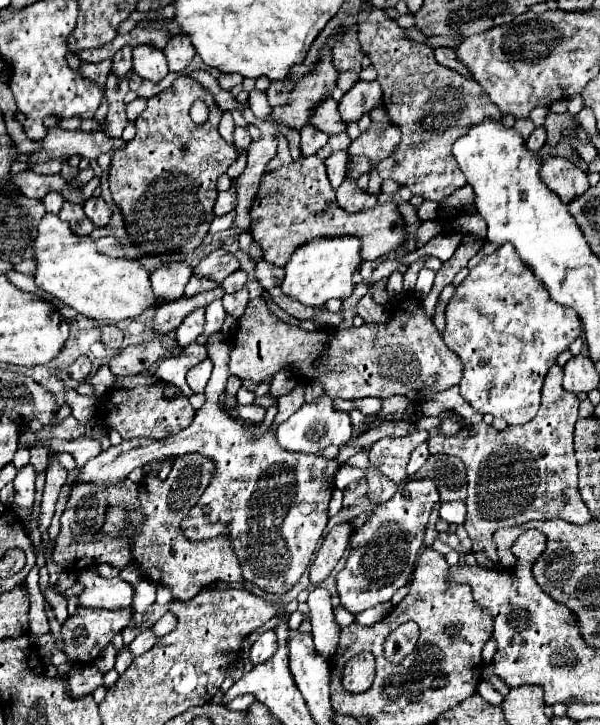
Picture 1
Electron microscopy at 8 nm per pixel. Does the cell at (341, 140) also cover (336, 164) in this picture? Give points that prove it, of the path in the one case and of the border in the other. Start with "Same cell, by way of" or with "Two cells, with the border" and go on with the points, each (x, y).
Two cells, with the border (324, 160), (328, 159), (334, 152), (340, 152), (340, 150), (347, 150)

